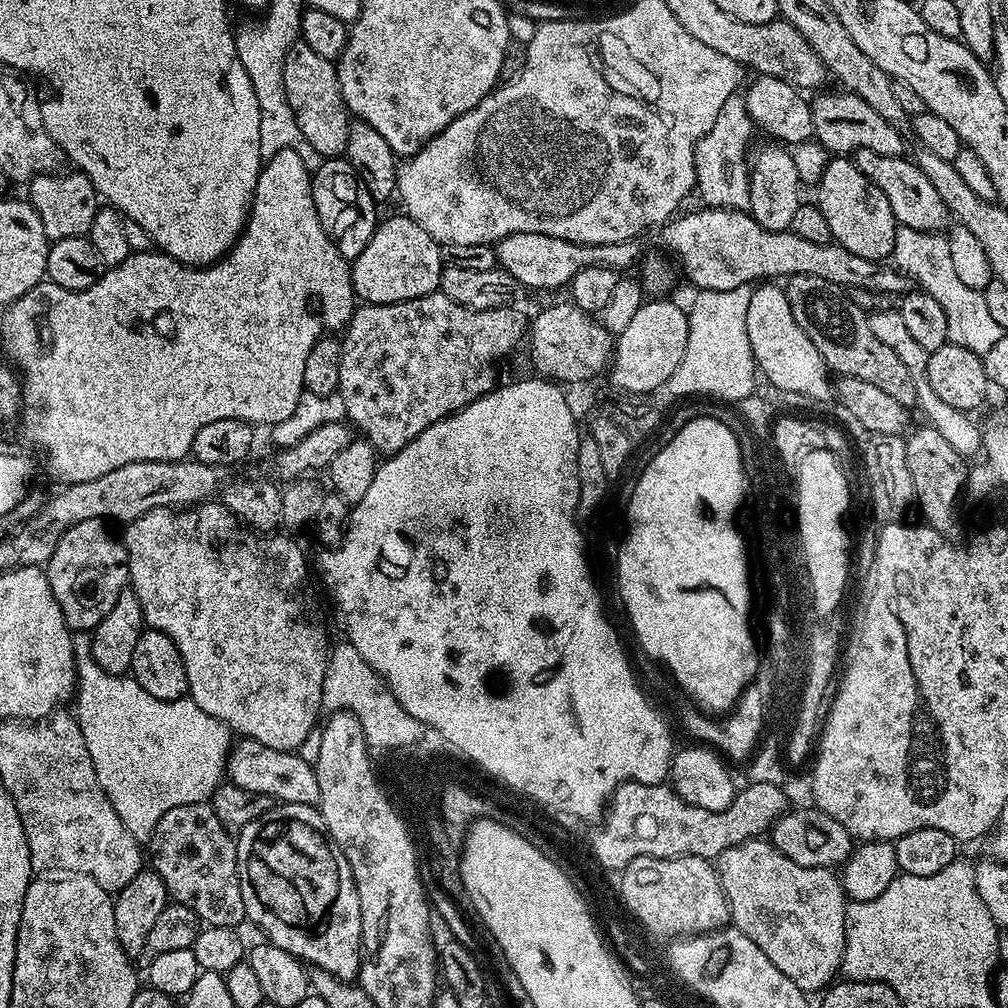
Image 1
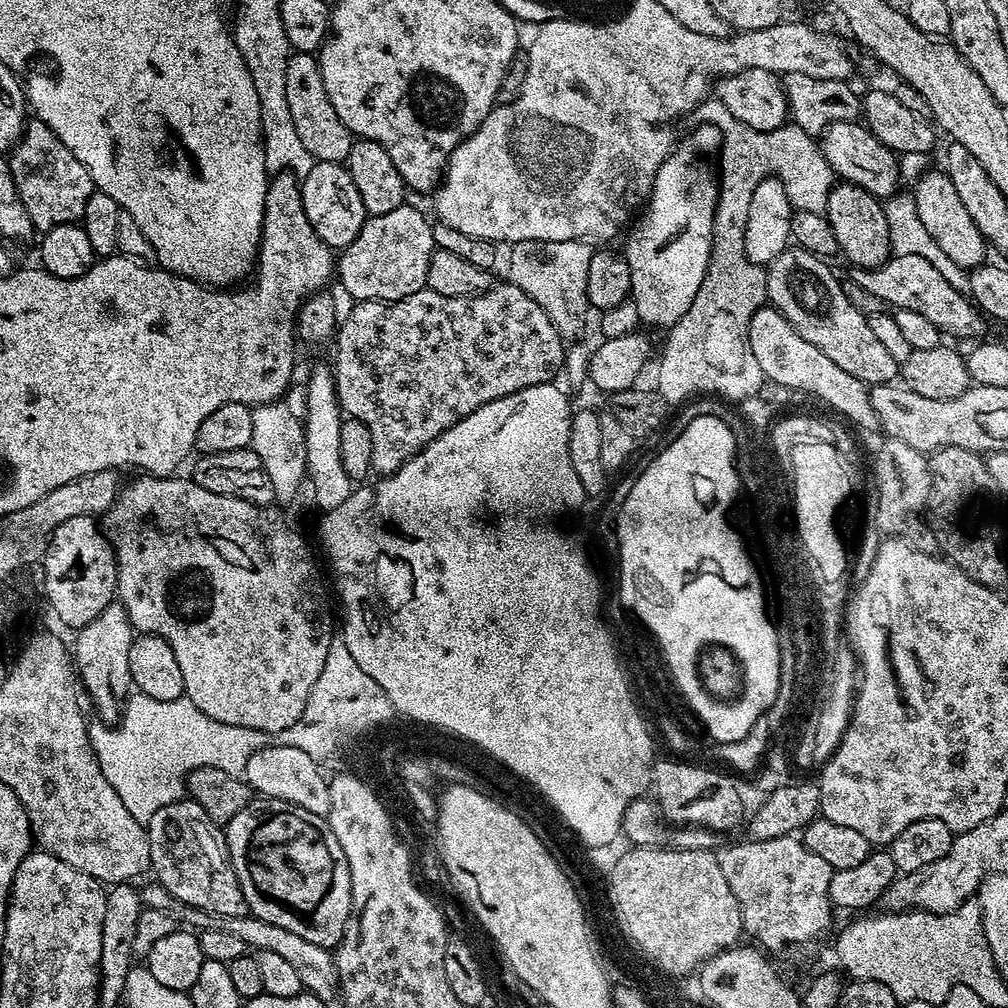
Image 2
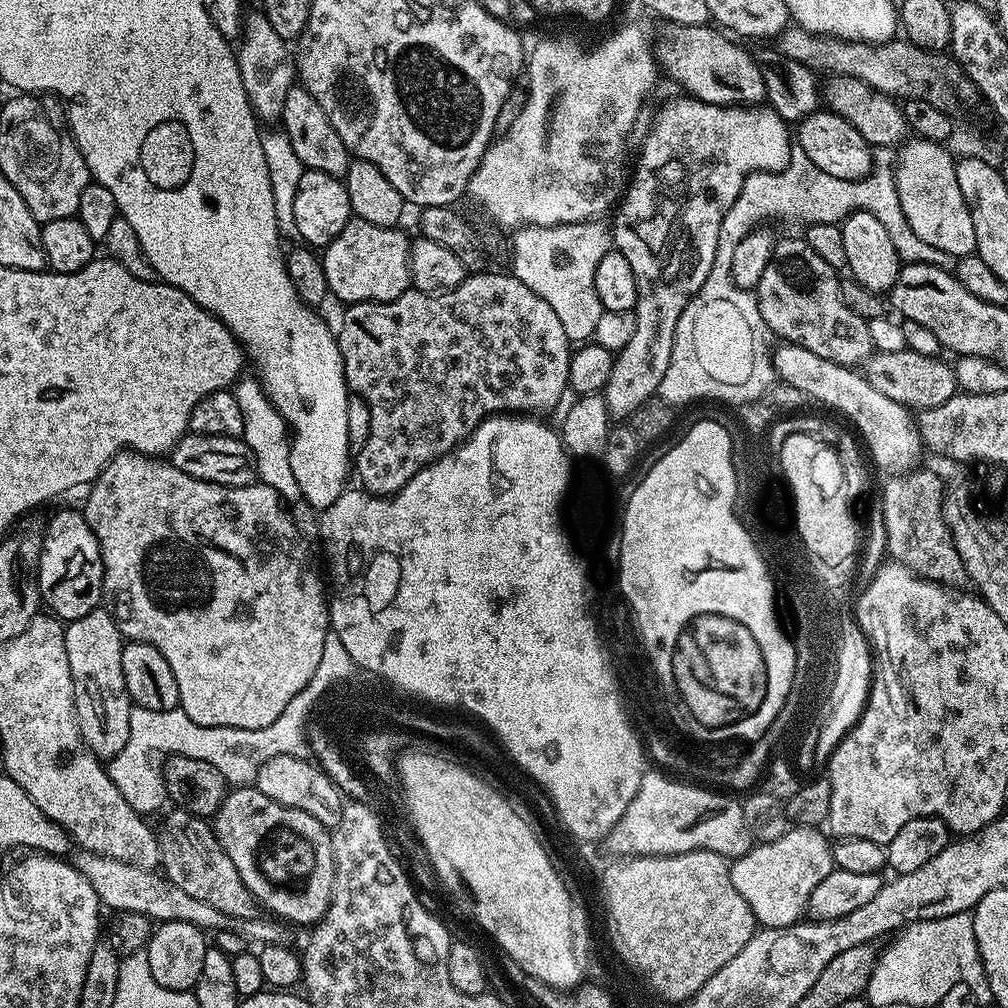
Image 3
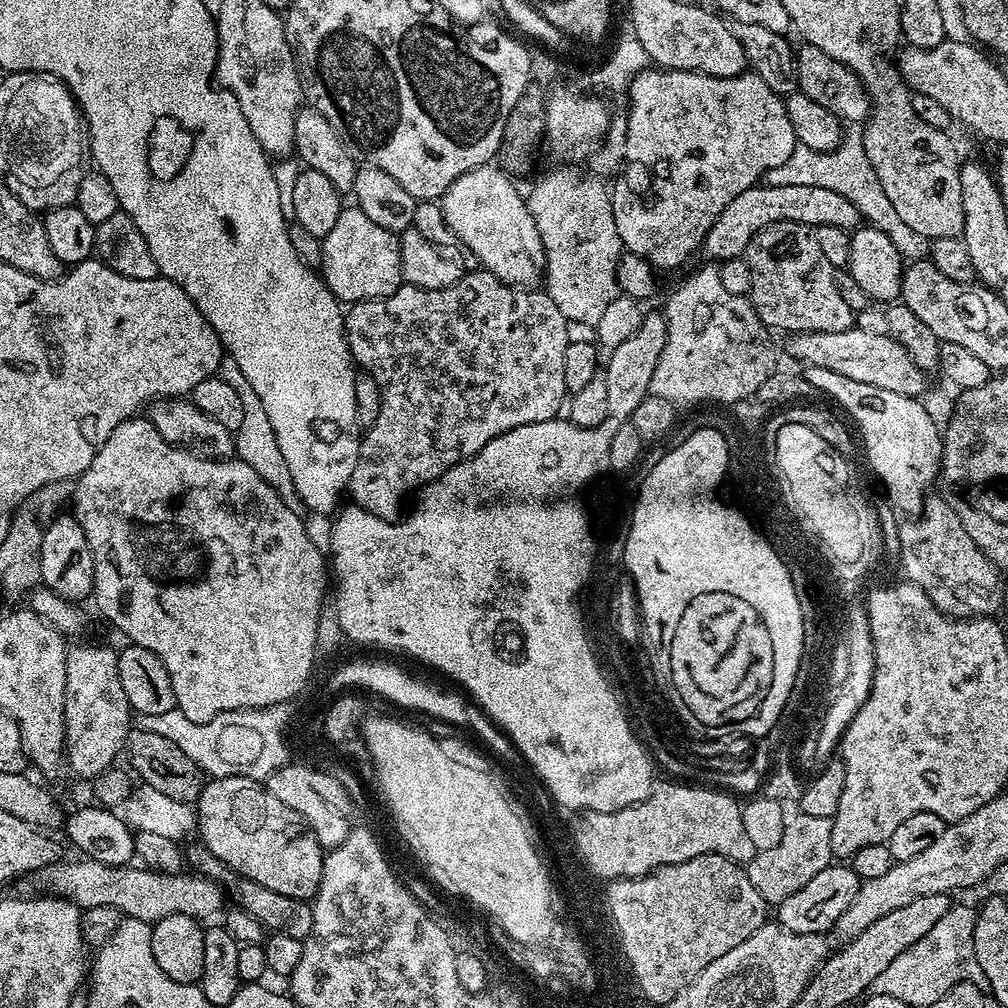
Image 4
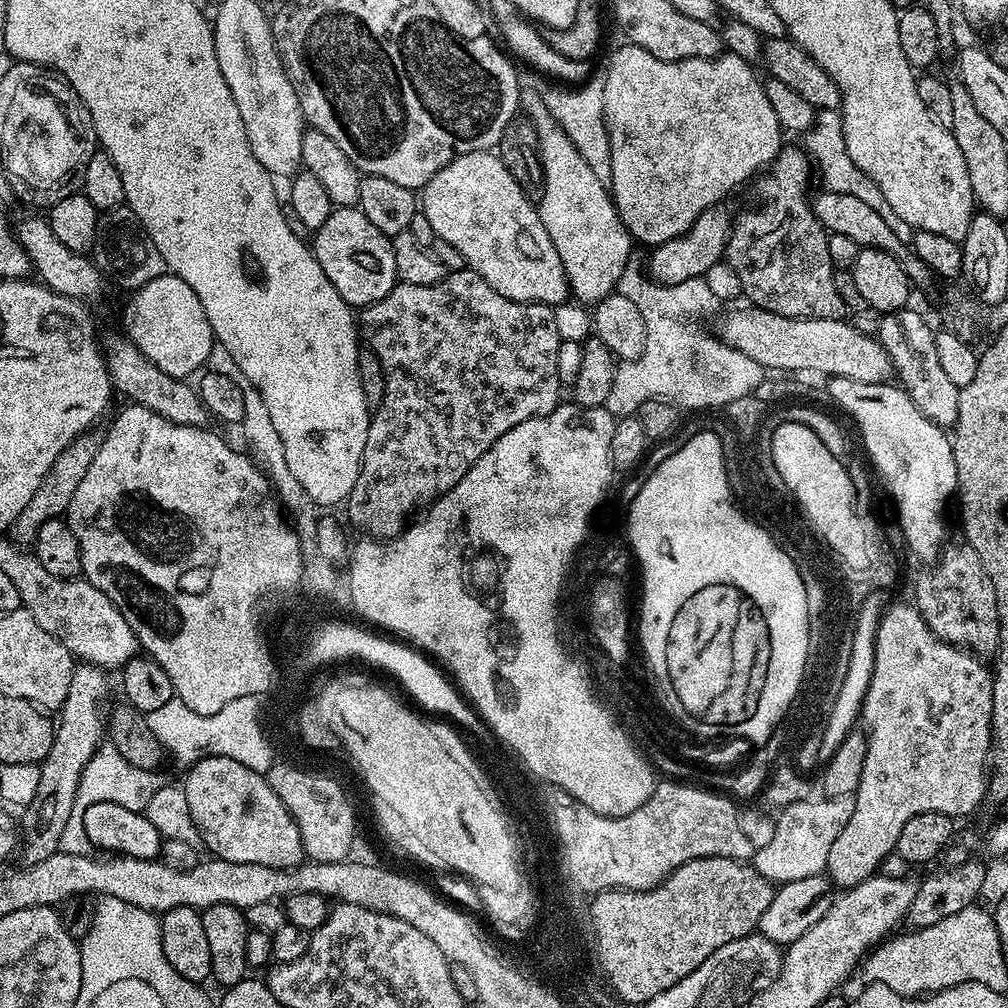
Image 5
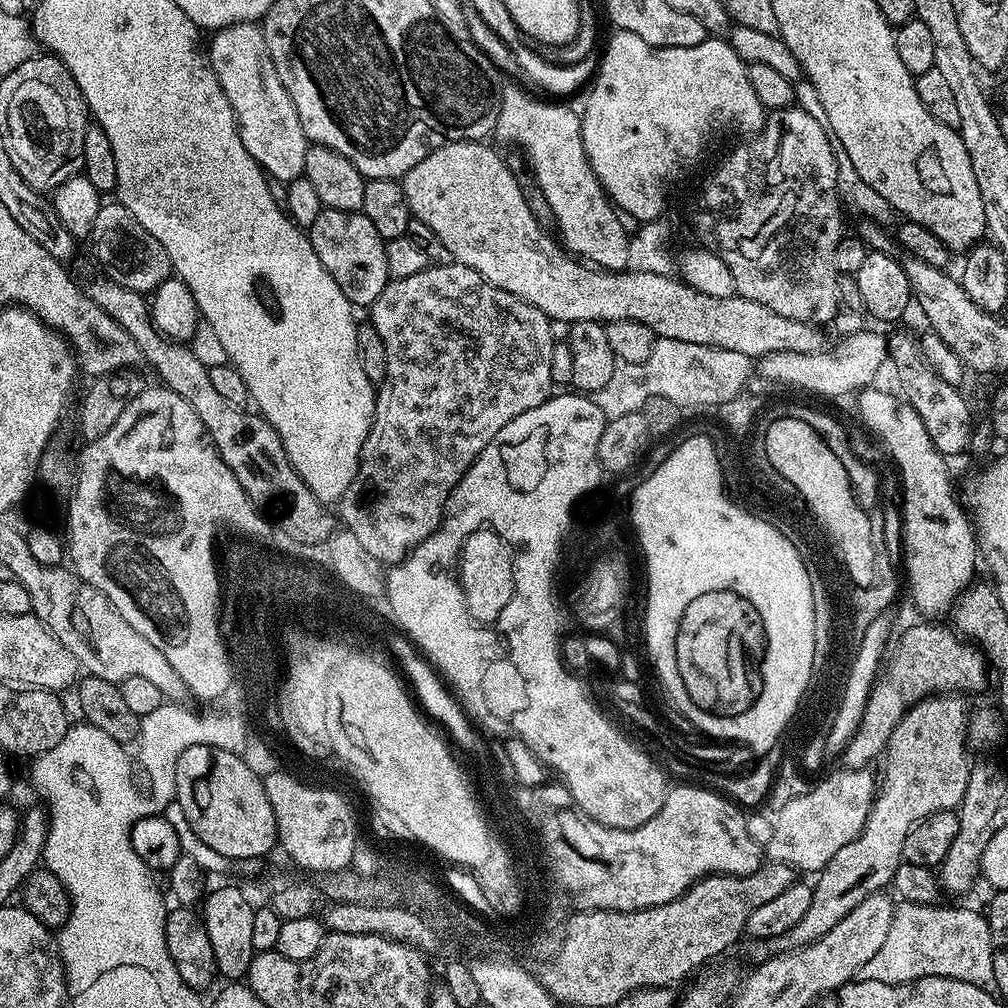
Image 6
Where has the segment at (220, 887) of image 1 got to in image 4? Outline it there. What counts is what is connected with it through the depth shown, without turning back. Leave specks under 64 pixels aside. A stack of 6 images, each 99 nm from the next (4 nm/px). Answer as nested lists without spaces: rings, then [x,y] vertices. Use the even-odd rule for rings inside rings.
[[[198,846],[186,852],[187,863],[192,863],[197,873],[201,876],[208,876],[211,880],[226,889],[227,895],[232,896],[239,907],[245,908],[250,914],[254,914],[264,928],[269,933],[281,932],[282,934],[290,934],[290,938],[298,938],[304,941],[310,934],[310,930],[314,926],[314,918],[316,917],[313,905],[307,900],[299,900],[298,898],[290,898],[286,894],[278,894],[274,890],[266,890],[266,886],[262,886],[258,882],[246,879],[245,876],[239,876],[237,872],[226,867],[223,861],[218,859],[210,849],[205,846]]]

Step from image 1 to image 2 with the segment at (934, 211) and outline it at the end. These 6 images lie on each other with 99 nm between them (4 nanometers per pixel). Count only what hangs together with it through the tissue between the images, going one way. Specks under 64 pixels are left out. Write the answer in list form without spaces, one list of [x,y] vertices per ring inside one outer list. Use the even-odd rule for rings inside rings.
[[[846,121],[832,124],[822,137],[822,151],[829,167],[841,181],[857,184],[881,198],[897,195],[899,188],[896,187],[902,182],[901,161],[897,153],[878,142],[863,123]]]

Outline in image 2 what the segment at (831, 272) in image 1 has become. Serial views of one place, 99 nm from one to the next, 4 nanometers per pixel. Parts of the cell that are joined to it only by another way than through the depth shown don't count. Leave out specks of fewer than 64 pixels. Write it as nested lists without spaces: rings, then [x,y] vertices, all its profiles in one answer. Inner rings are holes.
[[[906,254],[905,256],[892,256],[881,268],[857,268],[853,267],[850,278],[862,290],[870,290],[870,294],[875,294],[882,298],[885,306],[893,309],[914,310],[914,314],[922,314],[934,326],[939,328],[945,337],[961,336],[968,340],[971,336],[980,336],[984,332],[985,317],[979,308],[972,303],[965,293],[954,290],[926,258],[918,258],[916,254]]]

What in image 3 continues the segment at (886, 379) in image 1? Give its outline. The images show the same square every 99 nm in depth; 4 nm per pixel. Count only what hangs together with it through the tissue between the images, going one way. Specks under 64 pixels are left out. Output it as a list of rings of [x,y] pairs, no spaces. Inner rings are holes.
[[[777,239],[772,257],[766,270],[762,270],[762,278],[754,290],[758,310],[766,322],[769,333],[773,337],[781,336],[779,338],[781,341],[800,344],[806,350],[810,350],[810,354],[818,354],[818,358],[826,358],[835,364],[863,365],[874,351],[868,321],[863,320],[858,314],[854,314],[854,310],[850,310],[850,306],[844,304],[840,293],[840,281],[841,277],[838,275],[837,269],[822,262],[822,258],[818,258],[818,254],[810,247],[807,239]]]

